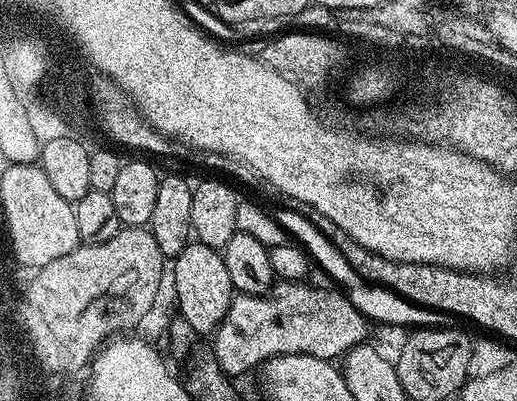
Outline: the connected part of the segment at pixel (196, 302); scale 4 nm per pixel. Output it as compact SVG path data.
M192 240L170 266L170 282L176 289L176 302L180 305L179 317L194 328L194 332L208 336L220 327L234 297L230 272L226 272L221 251Z

